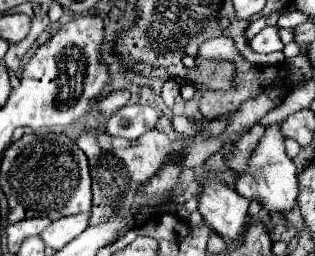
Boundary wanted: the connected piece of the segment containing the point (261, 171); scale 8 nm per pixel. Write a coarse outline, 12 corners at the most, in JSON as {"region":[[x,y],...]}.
{"region":[[279,125],[267,127],[237,193],[287,217],[297,167]]}

